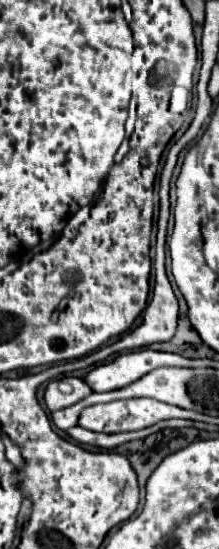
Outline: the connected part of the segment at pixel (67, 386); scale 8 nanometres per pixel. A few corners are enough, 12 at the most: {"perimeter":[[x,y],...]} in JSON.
{"perimeter":[[60,378],[46,386],[50,412],[76,404],[92,392],[80,378]]}

